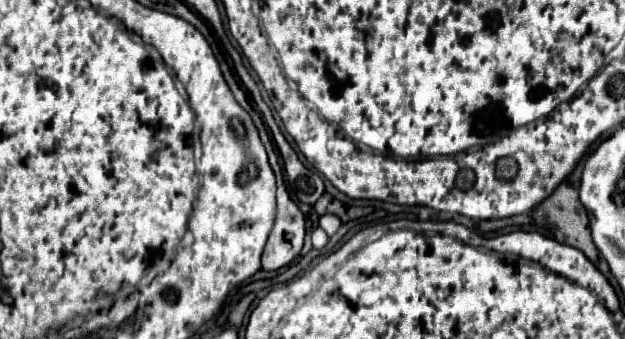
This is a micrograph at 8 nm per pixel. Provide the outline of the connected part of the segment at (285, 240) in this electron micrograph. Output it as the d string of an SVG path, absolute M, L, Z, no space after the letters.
M278 179L278 217L262 253L262 269L278 271L286 267L302 249L306 221L298 205L288 197L284 183Z

